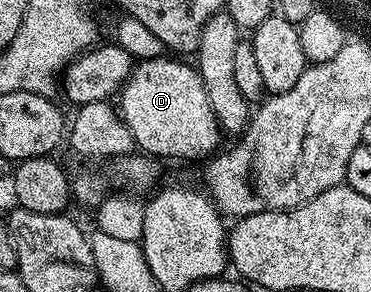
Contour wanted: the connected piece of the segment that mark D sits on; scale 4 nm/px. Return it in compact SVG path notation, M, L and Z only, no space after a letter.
M169 55L152 57L150 61L137 61L133 73L119 90L119 112L131 131L134 146L150 153L145 154L150 158L205 159L223 140L221 128L217 126L215 119L215 111L211 111L211 103L203 87L203 79L192 64L184 65L181 61L184 60L174 59Z

